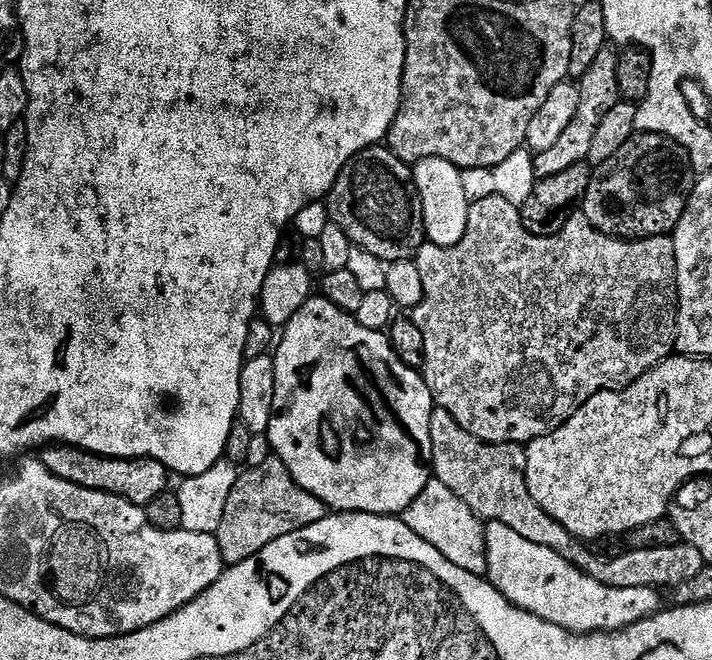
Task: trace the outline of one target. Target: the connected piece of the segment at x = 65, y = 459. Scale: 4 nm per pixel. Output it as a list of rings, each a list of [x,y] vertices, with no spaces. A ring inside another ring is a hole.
[[[56,442],[45,447],[38,459],[54,478],[74,482],[86,490],[98,490],[122,498],[131,504],[145,505],[154,502],[158,494],[169,491],[169,469],[155,458],[125,458],[123,456],[99,456],[87,448],[73,448],[67,442]]]

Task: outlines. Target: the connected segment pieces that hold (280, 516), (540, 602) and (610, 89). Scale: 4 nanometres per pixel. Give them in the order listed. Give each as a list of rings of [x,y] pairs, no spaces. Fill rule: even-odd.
[[[272,454],[262,466],[248,468],[237,475],[234,490],[230,490],[230,498],[226,498],[222,526],[218,526],[214,535],[225,565],[231,566],[246,562],[246,558],[258,554],[270,546],[270,542],[294,534],[294,530],[322,522],[325,515],[324,503],[314,498],[314,494],[302,490],[302,486],[294,482],[290,470],[286,470],[284,463]]]
[[[487,521],[484,537],[488,583],[514,606],[546,622],[554,622],[554,626],[562,626],[567,632],[617,632],[661,611],[661,593],[657,589],[606,586],[566,562],[562,554],[554,554],[554,550],[522,538],[518,530],[502,522]]]
[[[605,46],[602,54],[598,54],[598,58],[594,58],[590,70],[586,70],[586,74],[579,77],[578,114],[574,114],[574,122],[570,122],[570,126],[566,126],[565,132],[559,136],[558,143],[555,146],[550,146],[550,150],[535,153],[534,174],[537,180],[554,178],[554,174],[562,174],[562,170],[570,170],[570,166],[587,161],[590,146],[594,142],[594,134],[598,131],[602,118],[606,118],[606,113],[609,110],[614,110],[614,106],[621,103],[622,100],[618,86],[619,61],[617,49],[612,46]]]

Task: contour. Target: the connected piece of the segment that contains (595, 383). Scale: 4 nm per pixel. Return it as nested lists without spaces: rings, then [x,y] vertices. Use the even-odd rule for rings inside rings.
[[[491,196],[469,203],[468,225],[462,242],[445,248],[425,242],[417,250],[414,263],[418,266],[418,274],[422,274],[425,290],[422,302],[417,308],[411,309],[410,318],[418,330],[422,330],[422,338],[427,340],[429,349],[432,349],[427,353],[427,363],[444,364],[444,368],[427,373],[426,376],[435,407],[449,412],[454,422],[462,426],[462,430],[487,444],[527,446],[532,440],[549,436],[563,426],[591,396],[633,384],[642,378],[642,374],[652,371],[673,355],[676,347],[676,255],[671,235],[645,240],[617,240],[615,236],[599,232],[583,214],[573,214],[556,236],[535,236],[526,230],[517,205],[506,202],[506,198],[501,196]]]

